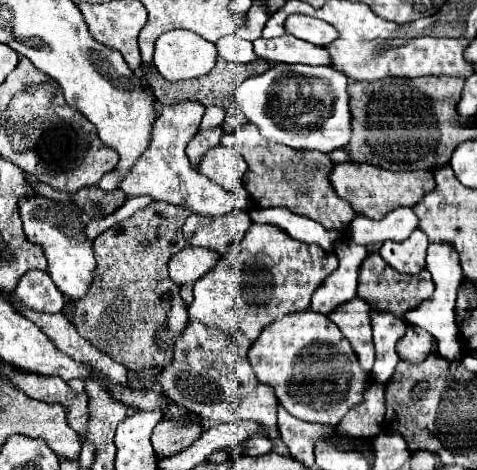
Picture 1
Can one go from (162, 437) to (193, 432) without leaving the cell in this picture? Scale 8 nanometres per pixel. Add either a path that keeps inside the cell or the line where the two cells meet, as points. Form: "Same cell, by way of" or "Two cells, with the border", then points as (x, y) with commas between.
Same cell, by way of (177, 436)

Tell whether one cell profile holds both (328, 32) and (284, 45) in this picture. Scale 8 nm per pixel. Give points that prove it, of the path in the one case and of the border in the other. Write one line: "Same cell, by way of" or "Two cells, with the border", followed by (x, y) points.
Two cells, with the border (286, 33), (295, 36), (295, 38), (305, 40), (305, 42), (310, 42), (315, 46), (326, 47)

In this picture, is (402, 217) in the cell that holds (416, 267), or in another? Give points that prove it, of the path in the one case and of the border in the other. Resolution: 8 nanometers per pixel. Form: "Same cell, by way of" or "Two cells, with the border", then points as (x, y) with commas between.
Two cells, with the border (378, 247), (387, 241), (404, 242), (405, 240), (407, 240), (407, 238), (409, 238), (409, 236), (411, 236), (411, 234), (415, 230), (419, 229)

